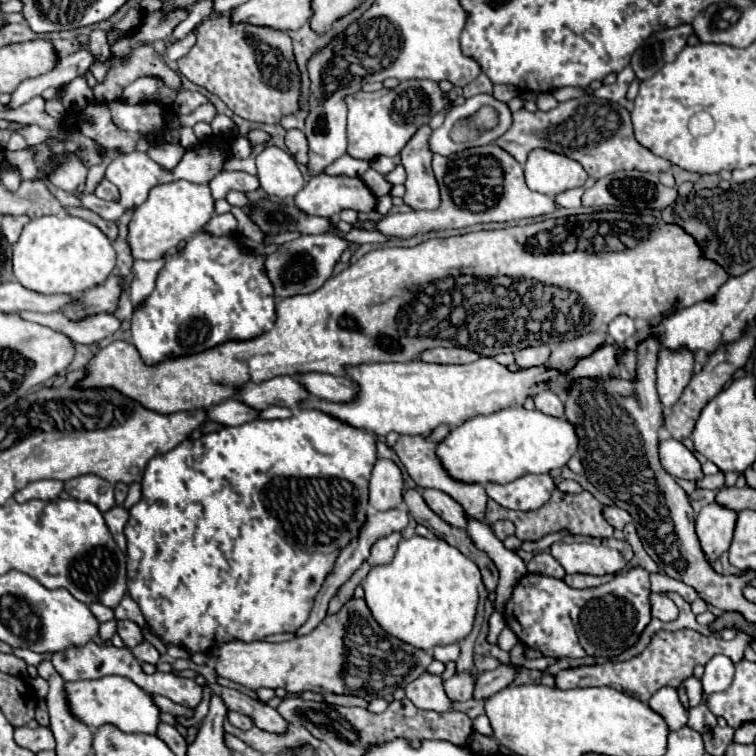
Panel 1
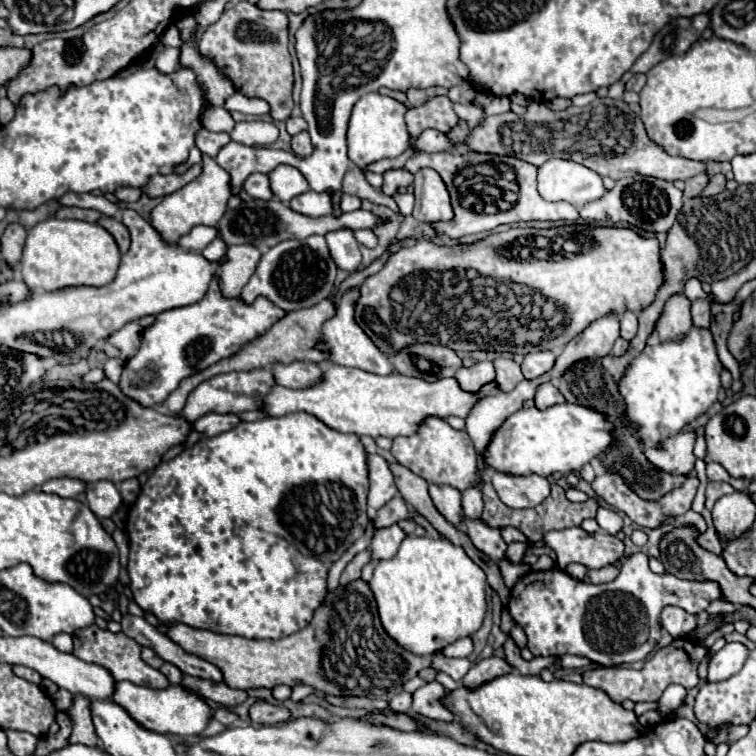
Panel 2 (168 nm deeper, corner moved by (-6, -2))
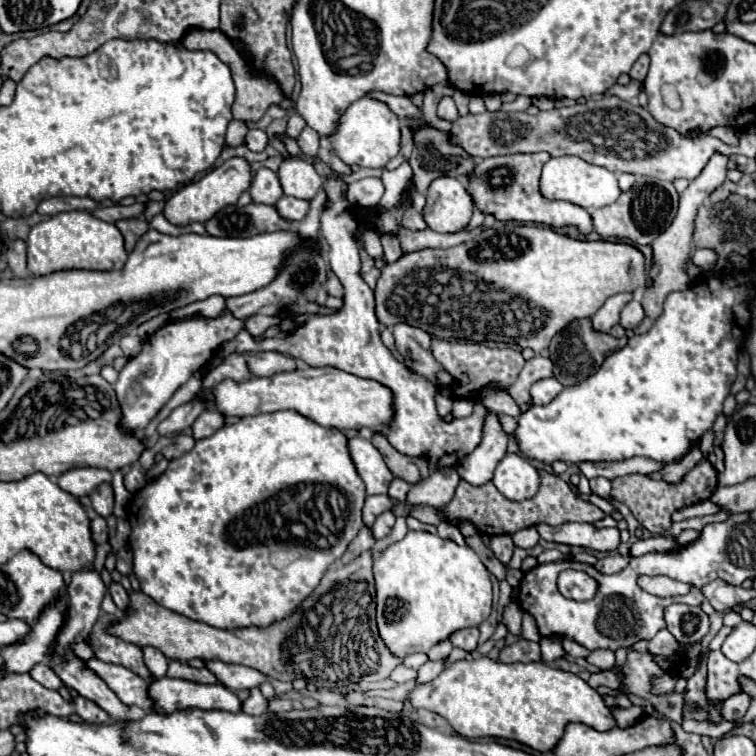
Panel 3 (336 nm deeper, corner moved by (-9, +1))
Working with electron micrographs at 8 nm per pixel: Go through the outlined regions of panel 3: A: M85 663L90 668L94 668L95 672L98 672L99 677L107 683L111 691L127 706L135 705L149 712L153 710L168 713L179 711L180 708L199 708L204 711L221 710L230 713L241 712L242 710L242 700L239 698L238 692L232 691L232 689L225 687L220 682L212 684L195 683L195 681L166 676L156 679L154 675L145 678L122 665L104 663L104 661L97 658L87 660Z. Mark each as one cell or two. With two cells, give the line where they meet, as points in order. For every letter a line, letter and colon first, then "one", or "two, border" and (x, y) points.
A: two, border (156, 679), (149, 686), (149, 695), (153, 701), (153, 709)

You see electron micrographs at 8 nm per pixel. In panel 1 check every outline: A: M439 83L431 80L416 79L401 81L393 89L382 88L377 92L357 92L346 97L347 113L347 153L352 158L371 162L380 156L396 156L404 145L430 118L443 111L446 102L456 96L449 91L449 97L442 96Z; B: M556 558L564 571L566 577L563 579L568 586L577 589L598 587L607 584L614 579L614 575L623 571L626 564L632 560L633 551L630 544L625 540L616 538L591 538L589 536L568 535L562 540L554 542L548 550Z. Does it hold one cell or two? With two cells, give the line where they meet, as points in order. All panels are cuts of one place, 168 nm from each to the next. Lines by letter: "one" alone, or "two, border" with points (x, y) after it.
A: one
B: two, border (567, 573), (578, 572), (592, 575), (611, 573), (613, 575)

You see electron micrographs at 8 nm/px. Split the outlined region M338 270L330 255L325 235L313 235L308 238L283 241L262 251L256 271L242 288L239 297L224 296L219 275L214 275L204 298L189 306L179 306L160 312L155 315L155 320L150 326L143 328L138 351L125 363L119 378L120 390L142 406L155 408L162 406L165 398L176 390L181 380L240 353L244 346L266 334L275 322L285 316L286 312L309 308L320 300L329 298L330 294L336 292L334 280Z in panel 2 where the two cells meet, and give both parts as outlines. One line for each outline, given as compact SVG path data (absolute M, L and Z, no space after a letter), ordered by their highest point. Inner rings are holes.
M325 235L290 239L262 251L256 271L242 288L239 297L250 303L255 298L264 296L285 312L309 308L336 292L334 280L338 270L330 255Z
M214 275L204 298L189 306L160 312L150 326L143 328L138 351L125 363L119 378L120 390L142 406L158 408L181 380L240 353L285 314L264 296L250 303L242 297L224 296L219 275Z

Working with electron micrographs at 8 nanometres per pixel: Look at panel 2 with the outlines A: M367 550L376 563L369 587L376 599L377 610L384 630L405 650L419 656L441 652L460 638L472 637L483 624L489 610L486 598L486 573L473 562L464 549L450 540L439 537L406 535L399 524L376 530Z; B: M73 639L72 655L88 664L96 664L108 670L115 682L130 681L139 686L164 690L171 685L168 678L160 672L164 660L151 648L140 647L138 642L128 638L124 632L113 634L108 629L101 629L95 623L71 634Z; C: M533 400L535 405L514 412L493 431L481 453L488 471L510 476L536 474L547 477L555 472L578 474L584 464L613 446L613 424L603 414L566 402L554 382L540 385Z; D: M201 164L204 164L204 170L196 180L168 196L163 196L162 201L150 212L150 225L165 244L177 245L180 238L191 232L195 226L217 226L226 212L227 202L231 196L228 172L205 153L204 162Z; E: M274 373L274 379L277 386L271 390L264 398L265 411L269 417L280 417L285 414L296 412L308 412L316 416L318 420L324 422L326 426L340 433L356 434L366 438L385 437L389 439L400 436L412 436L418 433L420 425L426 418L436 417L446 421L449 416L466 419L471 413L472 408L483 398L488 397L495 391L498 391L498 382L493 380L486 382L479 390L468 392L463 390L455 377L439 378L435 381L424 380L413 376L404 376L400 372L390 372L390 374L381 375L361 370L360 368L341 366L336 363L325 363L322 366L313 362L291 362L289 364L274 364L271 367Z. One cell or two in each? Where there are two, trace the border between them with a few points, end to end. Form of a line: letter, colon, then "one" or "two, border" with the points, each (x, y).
A: two, border (406, 535), (392, 557), (379, 559), (376, 562)
B: two, border (142, 647), (140, 657), (149, 665), (159, 669)
C: two, border (566, 402), (552, 405), (545, 409), (534, 407)
D: one
E: two, border (322, 366), (323, 375), (320, 381), (314, 385), (298, 389), (277, 385)

